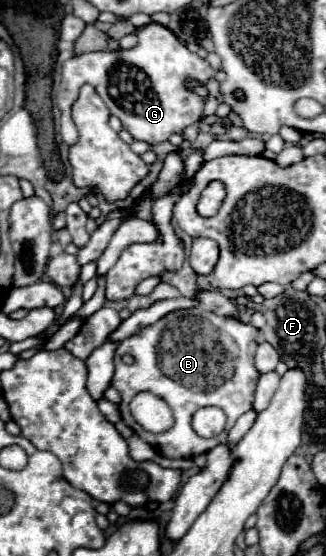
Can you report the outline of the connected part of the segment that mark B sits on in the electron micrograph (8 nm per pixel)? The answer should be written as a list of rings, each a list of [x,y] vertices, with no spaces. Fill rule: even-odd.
[[[183,309],[167,313],[155,325],[141,329],[137,335],[121,341],[115,351],[115,375],[111,379],[111,387],[115,387],[123,401],[119,405],[123,421],[157,453],[169,459],[183,459],[183,457],[197,457],[201,453],[209,453],[213,447],[227,441],[227,431],[235,425],[235,421],[247,413],[253,405],[253,395],[257,387],[257,369],[253,365],[253,355],[257,347],[257,329],[251,323],[243,323],[239,319],[225,319],[215,315],[213,311],[203,309]],[[123,355],[133,355],[135,363],[125,365],[121,361]],[[151,391],[167,401],[173,411],[175,425],[159,435],[145,431],[131,415],[129,403],[131,399],[141,393]],[[201,407],[219,407],[227,415],[225,431],[217,437],[197,437],[191,427],[193,413]]]

